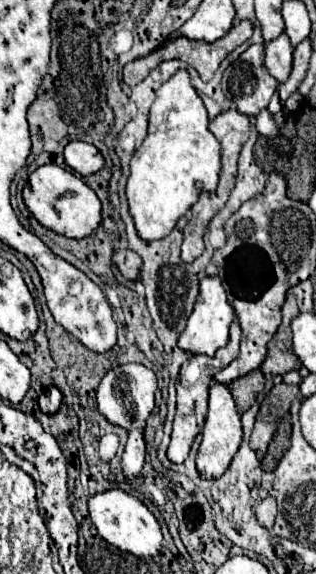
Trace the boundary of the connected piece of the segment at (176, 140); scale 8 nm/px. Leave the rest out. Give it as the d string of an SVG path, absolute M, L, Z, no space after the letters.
M179 69L157 91L157 99L149 109L147 137L129 163L125 195L137 235L143 241L163 239L173 231L177 219L199 199L199 183L203 183L209 193L215 191L221 147L207 129L207 121L205 105L191 87L189 73Z

